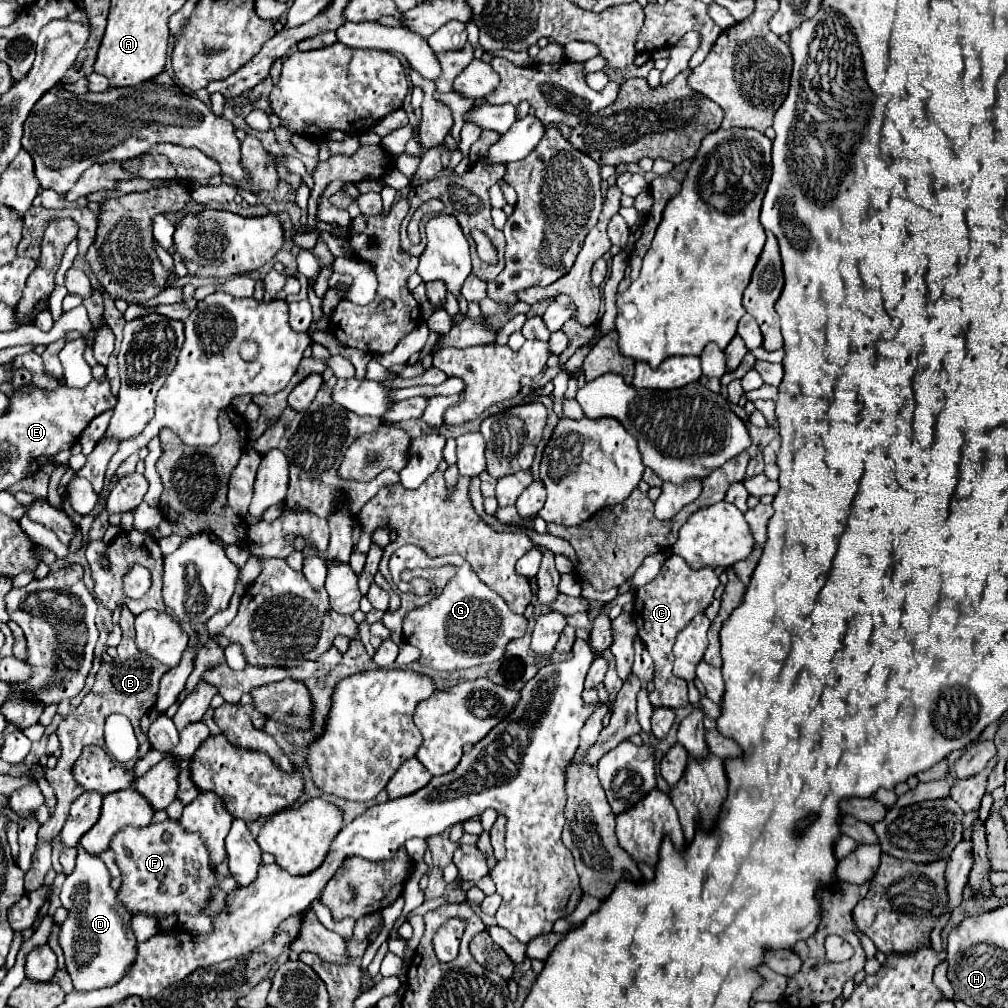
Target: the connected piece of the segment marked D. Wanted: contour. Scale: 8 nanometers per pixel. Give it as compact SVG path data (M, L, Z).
M80 846L76 848L76 866L66 876L60 894L62 906L70 910L68 920L60 926L60 946L64 950L74 990L92 992L112 986L120 980L120 976L124 976L124 970L128 970L136 958L136 938L130 930L132 916L124 912L124 904L116 900L116 890L110 888L110 874L106 866L98 856L88 854Z

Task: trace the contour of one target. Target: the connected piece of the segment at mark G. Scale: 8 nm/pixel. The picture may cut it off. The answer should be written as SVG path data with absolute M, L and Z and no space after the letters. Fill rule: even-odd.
M408 544L398 548L389 560L389 570L397 588L406 583L400 578L403 570L430 568L454 564L456 576L446 584L444 592L430 600L426 606L414 608L404 616L404 640L416 648L420 648L420 664L436 668L436 670L464 670L478 664L490 664L504 654L504 648L510 640L522 638L528 628L528 620L524 614L514 614L508 604L496 596L472 570L472 566L460 554L446 554L438 558L430 558L420 546Z

